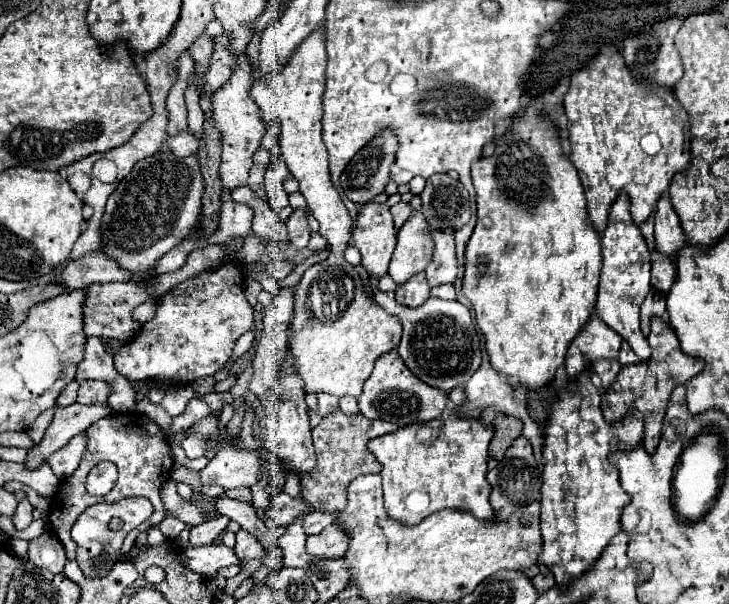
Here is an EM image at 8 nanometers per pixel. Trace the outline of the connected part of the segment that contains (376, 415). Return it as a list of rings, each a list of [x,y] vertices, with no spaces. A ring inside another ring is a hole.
[[[386,352],[376,360],[376,366],[372,370],[372,376],[364,384],[364,392],[358,396],[358,408],[366,418],[374,420],[386,420],[394,422],[398,426],[424,422],[438,418],[448,404],[446,392],[438,392],[438,388],[430,388],[428,384],[422,384],[400,360],[398,352]]]

